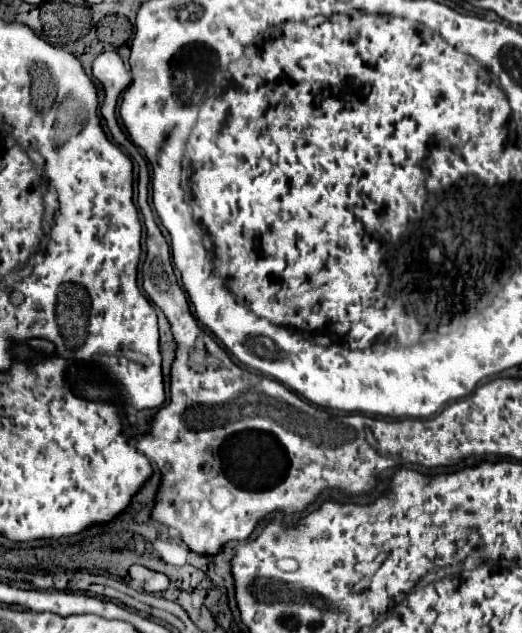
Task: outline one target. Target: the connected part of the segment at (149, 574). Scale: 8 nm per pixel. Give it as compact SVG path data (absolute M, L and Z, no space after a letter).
M130 566L130 576L136 578L138 582L144 582L144 590L146 592L160 592L160 590L166 590L168 588L168 578L160 572L154 572L150 568L144 568L144 566Z

